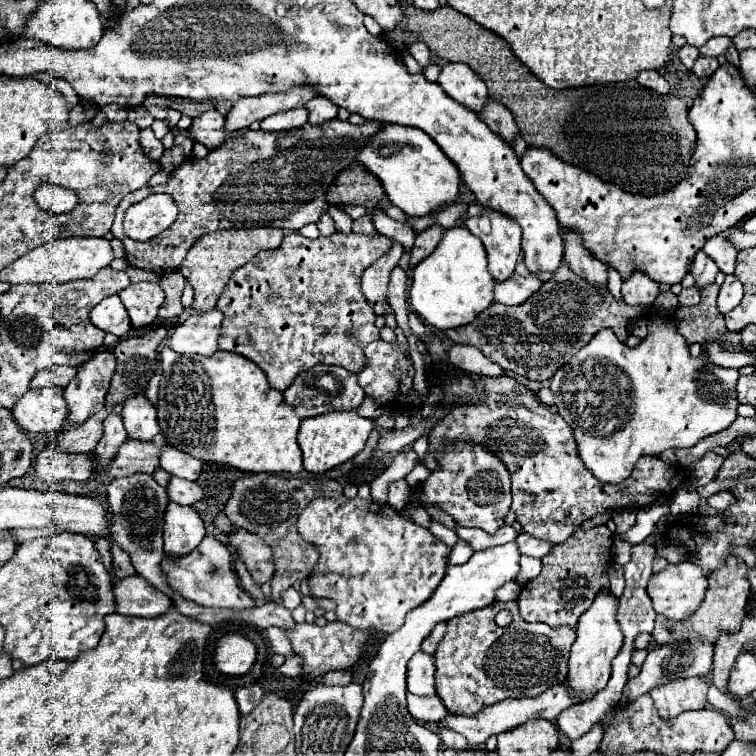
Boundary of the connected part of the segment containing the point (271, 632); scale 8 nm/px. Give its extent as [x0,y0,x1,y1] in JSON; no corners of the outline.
[268,627,292,655]

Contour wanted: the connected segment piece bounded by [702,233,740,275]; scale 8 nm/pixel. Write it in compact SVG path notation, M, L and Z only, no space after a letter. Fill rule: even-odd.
M724 233L714 235L712 239L708 239L706 245L702 247L702 251L704 251L706 255L710 255L710 257L716 261L716 265L720 267L720 271L724 271L726 275L734 273L736 255L738 255L740 249L736 249L734 243L732 243Z

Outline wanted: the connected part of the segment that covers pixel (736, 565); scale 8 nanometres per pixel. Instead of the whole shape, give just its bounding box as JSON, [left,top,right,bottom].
[648,557,750,649]

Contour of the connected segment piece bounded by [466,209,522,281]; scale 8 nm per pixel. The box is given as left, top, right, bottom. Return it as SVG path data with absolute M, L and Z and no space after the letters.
M484 209L480 217L466 219L466 227L484 243L490 275L496 281L506 281L514 273L520 255L520 225L498 211Z

